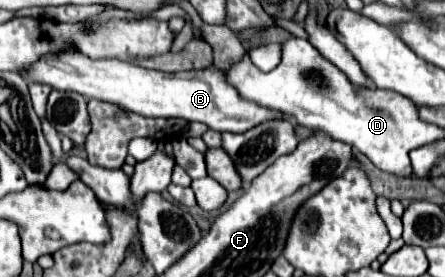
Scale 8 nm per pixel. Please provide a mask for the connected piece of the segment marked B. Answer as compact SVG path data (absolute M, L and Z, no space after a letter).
M65 52L59 56L43 56L33 68L23 72L27 80L49 84L55 90L65 92L77 92L85 98L95 98L103 102L117 104L125 110L137 112L141 116L153 116L153 118L183 118L187 122L203 122L209 128L217 132L235 132L243 134L243 130L251 130L253 126L269 120L289 120L295 126L297 140L305 140L313 136L315 130L305 128L295 122L293 116L281 112L281 110L269 110L265 106L259 106L255 102L249 102L241 98L235 86L227 82L227 76L221 68L209 66L205 70L185 70L185 72L159 72L159 70L147 70L137 64L121 62L121 60L91 60L85 54L79 52Z

